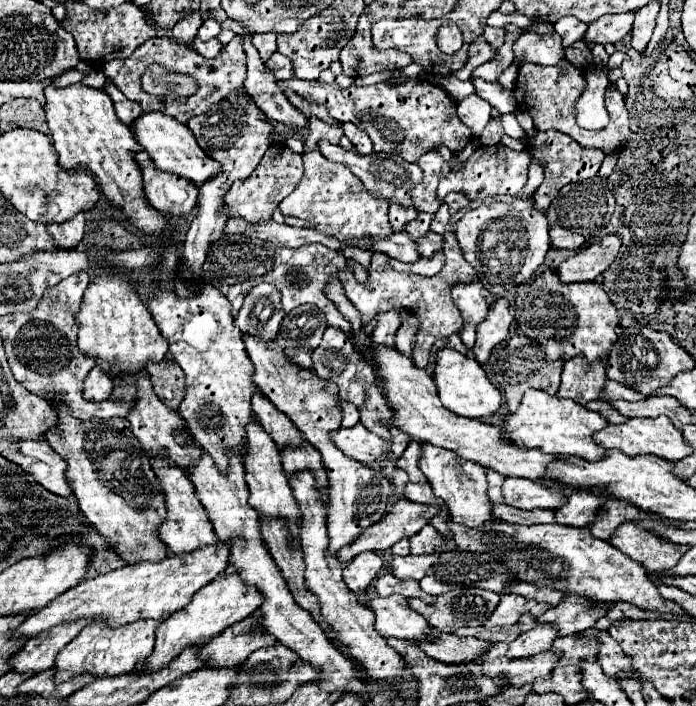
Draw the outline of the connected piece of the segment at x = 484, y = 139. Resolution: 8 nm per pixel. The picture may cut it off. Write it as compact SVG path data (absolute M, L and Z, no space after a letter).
M497 117L497 119L491 119L487 123L479 141L481 141L481 145L495 145L495 143L501 141L501 137L503 137L503 127L501 127L501 119Z

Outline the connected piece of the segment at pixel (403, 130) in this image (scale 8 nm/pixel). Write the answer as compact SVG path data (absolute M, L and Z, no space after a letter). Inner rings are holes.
M293 77L291 81L279 81L279 87L291 87L307 101L325 105L335 121L349 121L361 127L373 141L375 153L393 153L409 163L415 163L419 155L437 147L447 147L453 157L457 157L457 153L463 151L463 147L473 137L471 129L459 121L455 113L455 101L443 89L423 79L411 79L399 85L375 83L369 87L351 85L349 89L341 89L337 83L301 81ZM379 119L385 119L385 123L379 123Z

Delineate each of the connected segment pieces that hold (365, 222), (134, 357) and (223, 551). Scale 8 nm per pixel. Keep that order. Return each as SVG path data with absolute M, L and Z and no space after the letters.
M317 149L305 151L301 157L305 173L295 191L281 201L279 209L283 215L311 219L317 223L317 231L337 237L339 241L357 237L387 237L387 233L391 233L391 225L387 219L387 199L369 193L349 167L327 161Z
M99 271L83 293L81 307L77 311L79 321L79 349L97 357L97 365L103 373L135 373L145 369L149 361L163 361L167 355L167 339L159 333L153 315L141 301L139 293L121 273Z
M201 545L191 553L169 553L163 561L157 563L139 561L95 579L85 579L77 587L71 587L67 593L51 601L51 605L47 605L45 609L29 615L17 627L13 637L35 637L55 625L75 621L79 617L103 619L107 621L107 625L125 625L137 619L165 619L171 613L183 609L203 585L213 581L229 567L229 553L229 545Z

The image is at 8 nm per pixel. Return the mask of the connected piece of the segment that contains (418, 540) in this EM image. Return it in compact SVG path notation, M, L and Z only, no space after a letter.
M425 525L417 535L411 539L411 555L427 555L427 553L443 553L453 551L457 545L453 539L443 539L441 533L433 525Z

